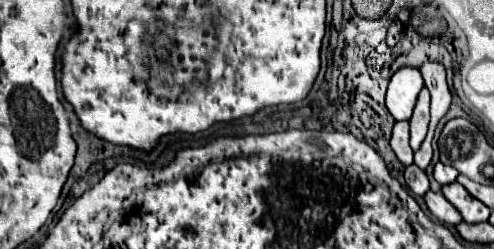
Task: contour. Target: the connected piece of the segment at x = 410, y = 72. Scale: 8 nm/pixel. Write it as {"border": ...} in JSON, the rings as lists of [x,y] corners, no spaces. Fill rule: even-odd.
{"border":[[[406,65],[392,75],[388,93],[386,93],[386,107],[396,121],[412,117],[412,109],[422,87],[424,87],[424,81],[418,67]]]}

